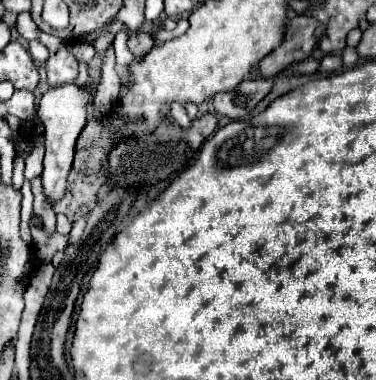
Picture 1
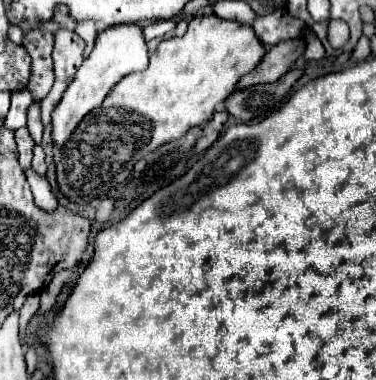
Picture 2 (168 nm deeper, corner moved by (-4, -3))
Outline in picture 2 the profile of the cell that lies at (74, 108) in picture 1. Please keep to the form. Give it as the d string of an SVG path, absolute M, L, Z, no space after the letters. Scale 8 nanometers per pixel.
M116 24L102 30L96 38L96 46L92 54L84 60L80 70L76 72L76 78L70 82L68 90L64 92L60 104L56 106L56 112L52 112L52 140L60 148L64 142L72 136L74 128L80 124L80 120L94 108L98 108L106 94L112 90L116 82L120 82L130 72L140 72L148 66L148 48L146 40L142 36L142 26L138 24Z

